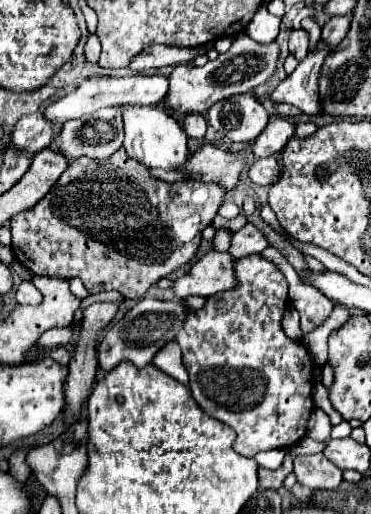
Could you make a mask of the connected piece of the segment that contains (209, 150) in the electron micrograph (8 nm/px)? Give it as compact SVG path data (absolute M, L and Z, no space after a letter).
M205 143L195 155L189 157L189 163L185 163L185 171L189 171L191 179L195 179L195 181L205 179L205 181L221 183L225 187L225 193L229 193L237 187L243 167L247 167L247 155L251 155L251 151L249 153L245 149L243 151L227 151L227 149L219 149L219 147Z

